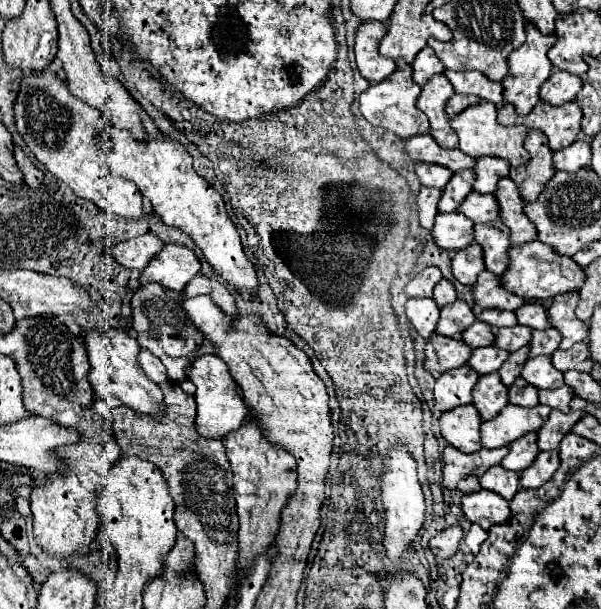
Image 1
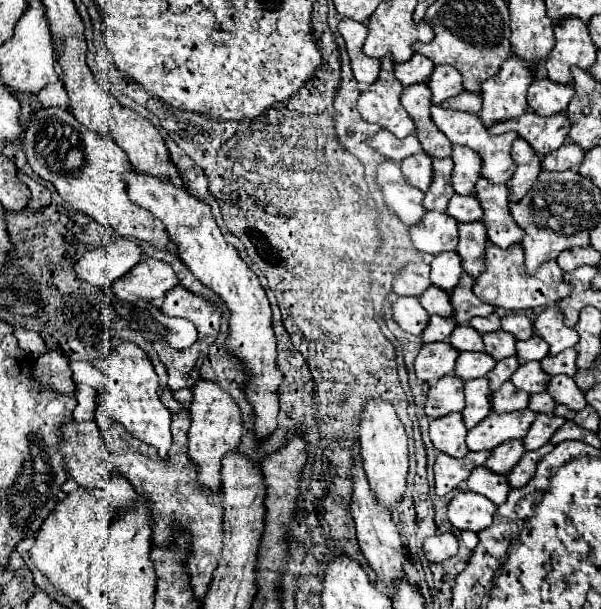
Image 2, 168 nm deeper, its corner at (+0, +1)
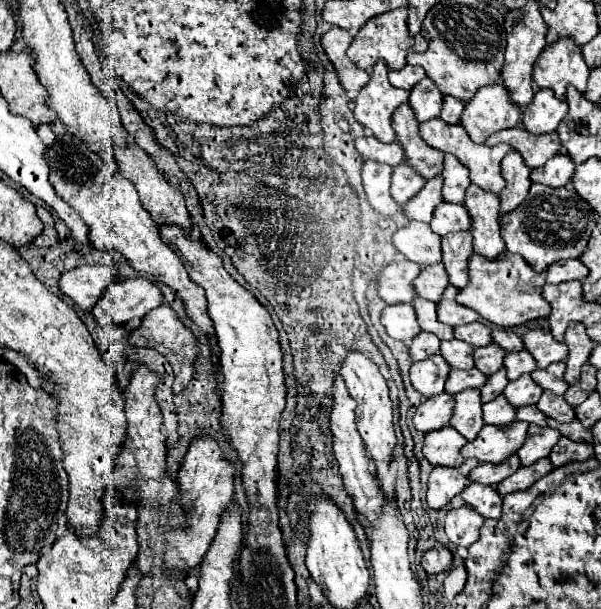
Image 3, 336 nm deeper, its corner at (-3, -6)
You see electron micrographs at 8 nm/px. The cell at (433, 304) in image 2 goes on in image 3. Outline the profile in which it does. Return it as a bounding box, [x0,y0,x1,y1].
[414,297,454,339]

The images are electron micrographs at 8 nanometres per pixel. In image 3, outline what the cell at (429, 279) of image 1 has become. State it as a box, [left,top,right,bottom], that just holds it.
[378,261,422,303]

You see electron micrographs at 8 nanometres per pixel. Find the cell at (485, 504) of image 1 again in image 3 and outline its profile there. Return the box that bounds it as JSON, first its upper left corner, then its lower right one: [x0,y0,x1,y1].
[446,505,484,547]

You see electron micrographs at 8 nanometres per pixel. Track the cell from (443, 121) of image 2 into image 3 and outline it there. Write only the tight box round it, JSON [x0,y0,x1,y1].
[420,117,512,193]

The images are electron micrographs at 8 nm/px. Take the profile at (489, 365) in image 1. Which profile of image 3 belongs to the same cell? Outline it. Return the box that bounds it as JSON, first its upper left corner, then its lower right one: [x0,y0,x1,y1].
[446,367,488,393]

